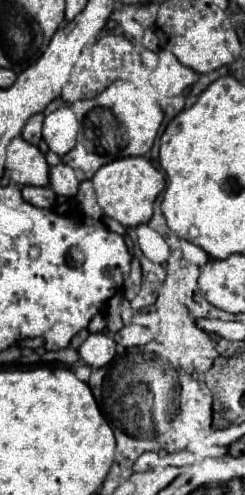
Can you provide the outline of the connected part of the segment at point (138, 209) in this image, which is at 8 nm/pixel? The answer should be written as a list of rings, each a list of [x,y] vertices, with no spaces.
[[[122,157],[102,165],[92,177],[92,183],[98,195],[98,205],[108,217],[120,221],[124,227],[138,227],[150,221],[154,201],[166,187],[166,175],[144,157]]]

